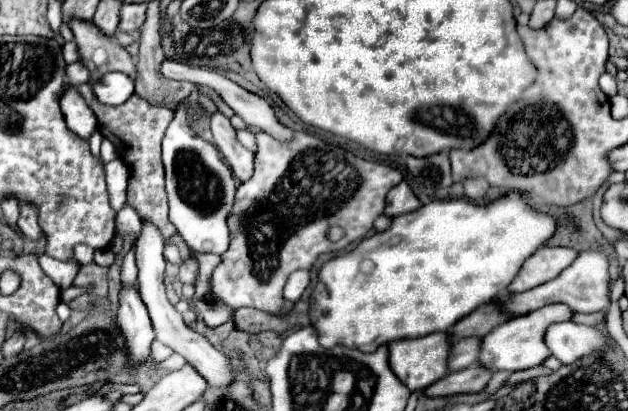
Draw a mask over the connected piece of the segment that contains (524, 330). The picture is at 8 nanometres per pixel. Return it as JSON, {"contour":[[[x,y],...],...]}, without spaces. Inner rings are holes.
{"contour":[[[556,303],[556,305],[542,307],[538,311],[532,311],[528,315],[512,317],[512,319],[500,323],[498,327],[494,327],[488,335],[484,335],[480,339],[478,365],[488,367],[490,371],[508,371],[508,373],[540,365],[550,355],[550,351],[548,351],[548,347],[544,343],[546,327],[550,323],[556,323],[556,321],[568,321],[570,317],[572,317],[572,311],[566,305]]]}

